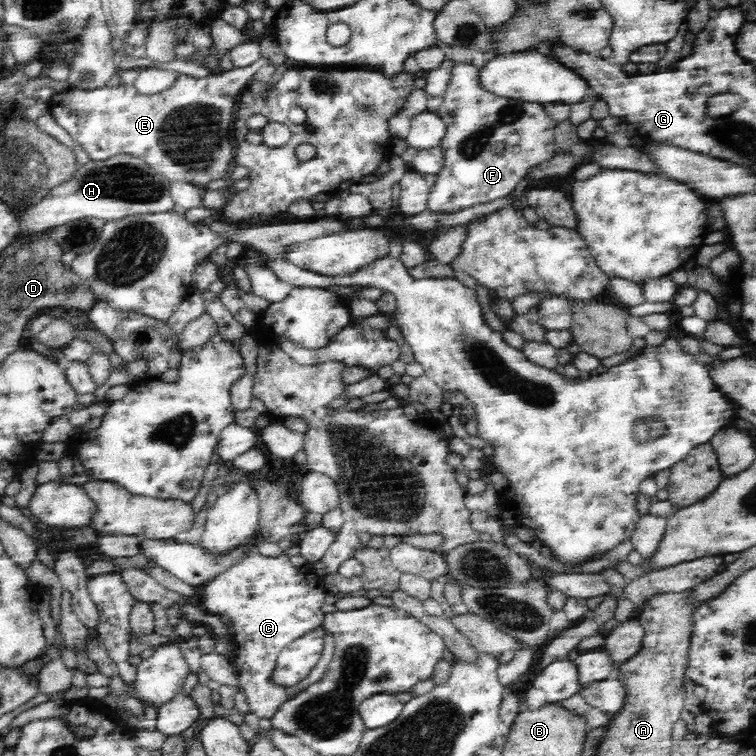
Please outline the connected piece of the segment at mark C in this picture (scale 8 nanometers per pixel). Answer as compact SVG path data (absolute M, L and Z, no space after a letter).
M256 552L204 585L207 613L226 617L230 621L235 648L230 658L239 670L239 682L249 712L270 721L288 699L319 682L328 669L335 650L335 638L326 630L320 659L306 679L292 688L276 687L270 682L280 652L310 631L322 628L327 616L322 607L328 590L314 571L309 567L294 567L285 554L278 558L265 558Z

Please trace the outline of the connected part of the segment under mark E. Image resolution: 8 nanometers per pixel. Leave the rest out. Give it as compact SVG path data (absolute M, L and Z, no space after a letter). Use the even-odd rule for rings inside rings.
M260 58L251 66L233 68L202 78L175 72L177 76L172 85L151 96L139 95L135 84L121 83L115 88L104 86L90 90L69 88L52 98L52 102L49 103L50 112L71 138L83 146L92 160L106 160L120 152L131 154L158 171L158 174L166 177L170 183L188 182L204 190L211 180L224 178L231 170L234 147L230 136L231 126L235 120L236 103L254 80L256 72L266 64L269 64L269 61Z

